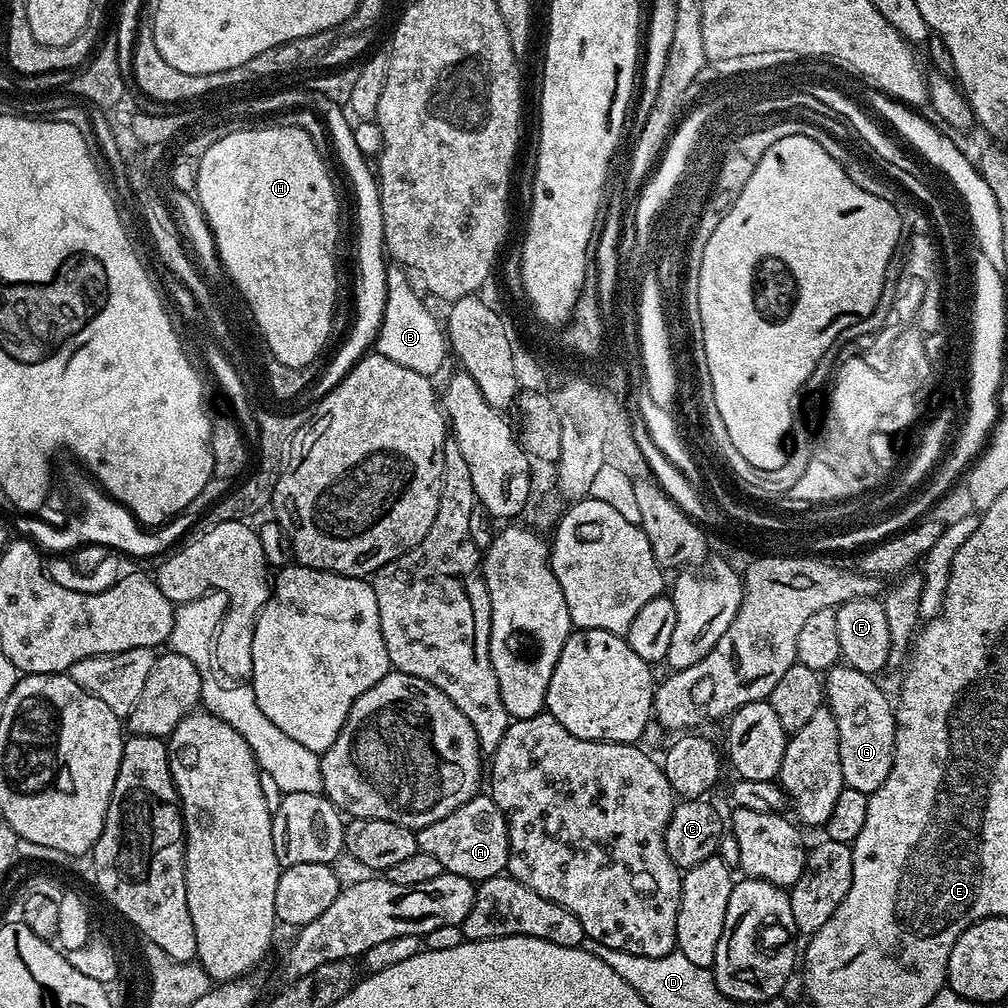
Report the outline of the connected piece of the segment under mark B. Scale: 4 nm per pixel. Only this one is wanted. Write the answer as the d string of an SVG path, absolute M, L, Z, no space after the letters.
M392 262L388 264L386 274L386 306L384 317L380 323L379 339L384 340L382 354L390 358L390 362L398 362L398 366L406 366L406 370L414 370L414 374L435 377L435 372L444 364L444 355L449 355L450 349L446 343L446 332L436 321L436 316L420 301L418 293L412 289L408 281L409 273L401 265Z

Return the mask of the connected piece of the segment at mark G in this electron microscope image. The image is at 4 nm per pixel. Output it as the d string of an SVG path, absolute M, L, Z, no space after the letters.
M847 666L827 669L823 677L826 707L834 714L834 722L838 726L838 754L842 762L842 778L847 787L859 792L873 793L886 782L886 774L890 774L890 766L894 758L896 745L896 713L893 701L876 685L873 677Z

